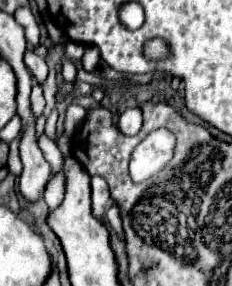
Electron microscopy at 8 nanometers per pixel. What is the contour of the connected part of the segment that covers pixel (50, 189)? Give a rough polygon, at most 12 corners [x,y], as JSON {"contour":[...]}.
{"contour":[[52,173],[44,201],[54,209],[66,193],[66,173]]}

